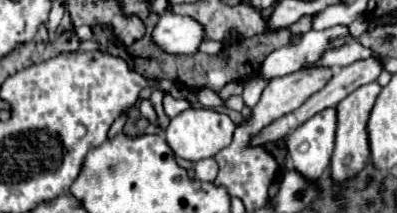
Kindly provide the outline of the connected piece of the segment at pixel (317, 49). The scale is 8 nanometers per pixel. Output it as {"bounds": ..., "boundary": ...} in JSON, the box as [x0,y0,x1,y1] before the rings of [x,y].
{"bounds":[259,26,351,80],"boundary":[[[333,26],[323,32],[309,30],[307,34],[303,34],[299,44],[295,44],[295,46],[287,44],[287,46],[271,52],[271,56],[267,56],[259,68],[259,78],[271,80],[277,76],[293,74],[293,72],[301,70],[305,64],[315,62],[325,50],[339,48],[347,42],[351,42],[351,38],[349,38],[345,26]]]}

